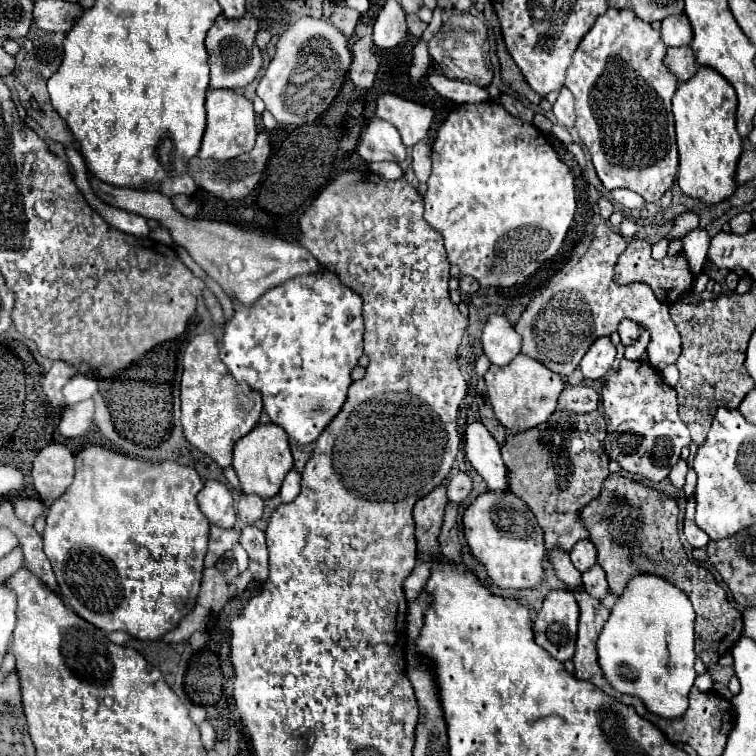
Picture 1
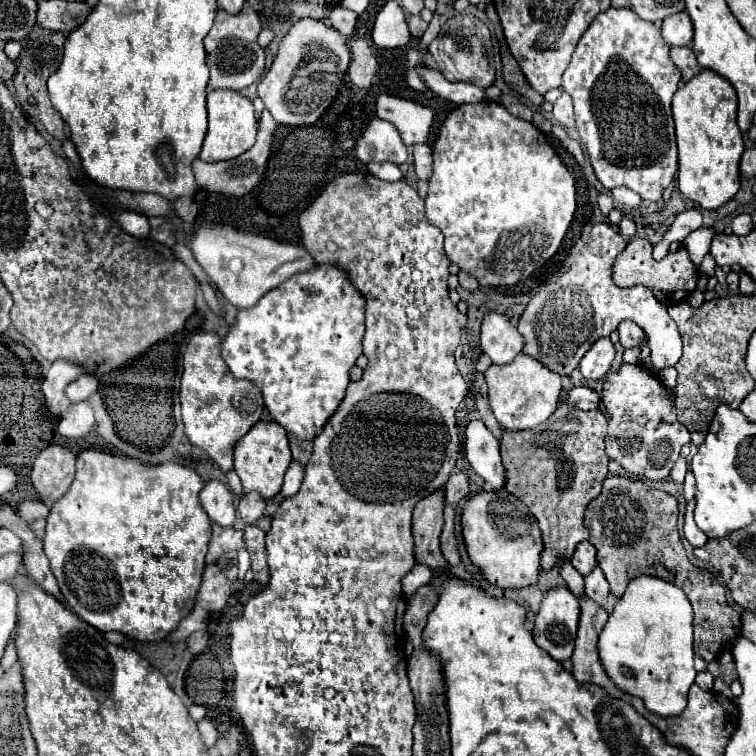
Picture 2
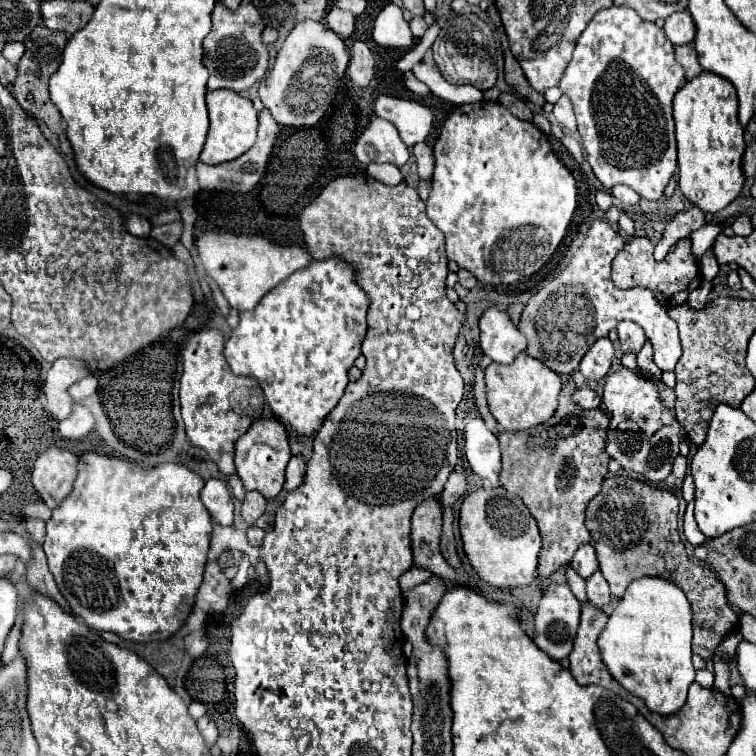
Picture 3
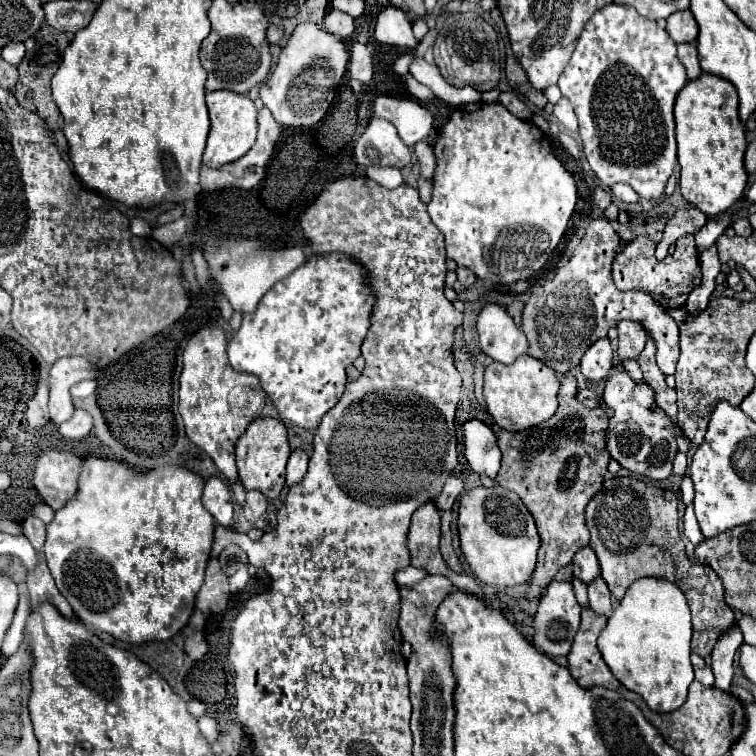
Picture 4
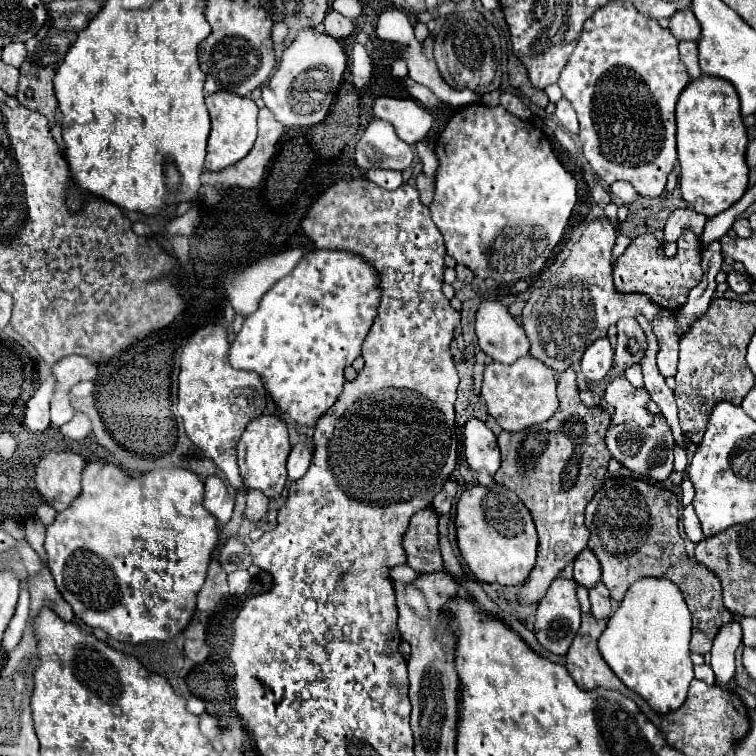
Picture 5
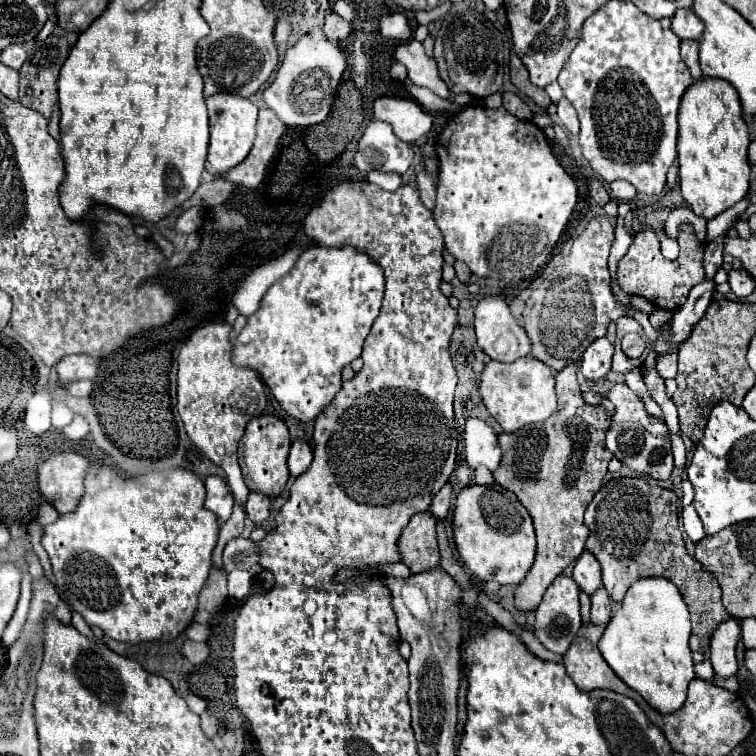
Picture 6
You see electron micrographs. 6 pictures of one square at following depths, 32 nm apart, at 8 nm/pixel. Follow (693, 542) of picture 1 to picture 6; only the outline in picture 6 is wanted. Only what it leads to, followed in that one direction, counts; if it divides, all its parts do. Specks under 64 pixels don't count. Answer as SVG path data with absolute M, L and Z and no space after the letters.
M684 506L682 524L684 524L684 530L692 542L700 542L706 536L702 530L702 522L700 522L700 518L692 506Z

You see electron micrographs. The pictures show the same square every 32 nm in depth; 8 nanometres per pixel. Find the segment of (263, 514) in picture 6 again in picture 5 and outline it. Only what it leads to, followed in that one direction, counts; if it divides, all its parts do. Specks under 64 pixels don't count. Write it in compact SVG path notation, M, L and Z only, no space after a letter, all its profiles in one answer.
M248 490L246 494L246 510L244 516L250 522L258 522L268 510L268 498L260 490Z

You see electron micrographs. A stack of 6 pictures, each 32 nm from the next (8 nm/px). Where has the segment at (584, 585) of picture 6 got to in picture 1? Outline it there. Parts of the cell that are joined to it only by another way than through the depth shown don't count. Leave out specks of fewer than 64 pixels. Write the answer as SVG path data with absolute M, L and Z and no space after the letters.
M584 538L584 540L578 540L570 552L570 558L572 558L572 564L576 570L584 572L588 570L592 564L596 564L596 548L594 544Z

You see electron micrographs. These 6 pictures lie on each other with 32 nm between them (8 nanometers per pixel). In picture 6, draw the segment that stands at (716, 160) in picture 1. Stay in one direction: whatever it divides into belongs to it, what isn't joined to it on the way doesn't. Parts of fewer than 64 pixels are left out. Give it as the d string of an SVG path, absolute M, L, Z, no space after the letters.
M712 78L696 80L680 100L678 162L682 198L698 216L710 220L746 196L750 188L748 144L748 126L732 84Z

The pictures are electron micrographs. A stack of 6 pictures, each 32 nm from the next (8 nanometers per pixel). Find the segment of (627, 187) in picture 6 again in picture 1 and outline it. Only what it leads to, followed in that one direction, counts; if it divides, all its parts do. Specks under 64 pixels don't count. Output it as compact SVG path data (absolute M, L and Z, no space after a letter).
M624 188L612 190L612 198L614 198L614 202L616 202L618 206L628 208L628 210L640 210L640 208L644 208L644 204L646 204L640 194L636 194L636 192L632 192L632 190L624 190Z

